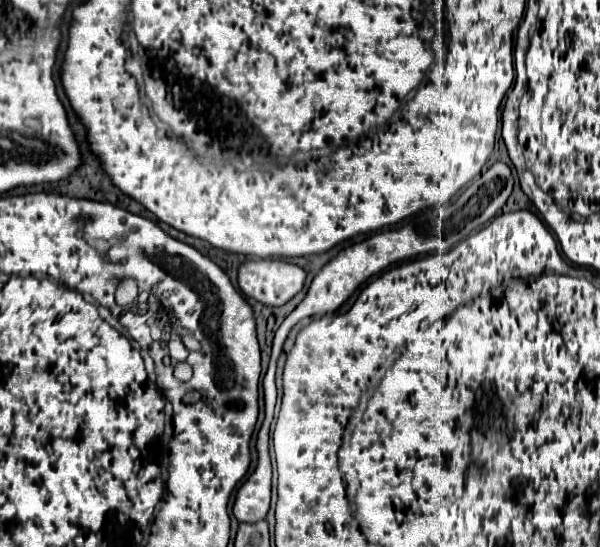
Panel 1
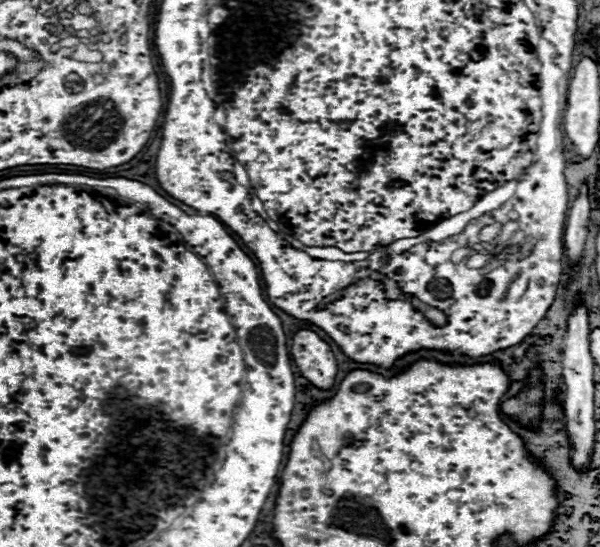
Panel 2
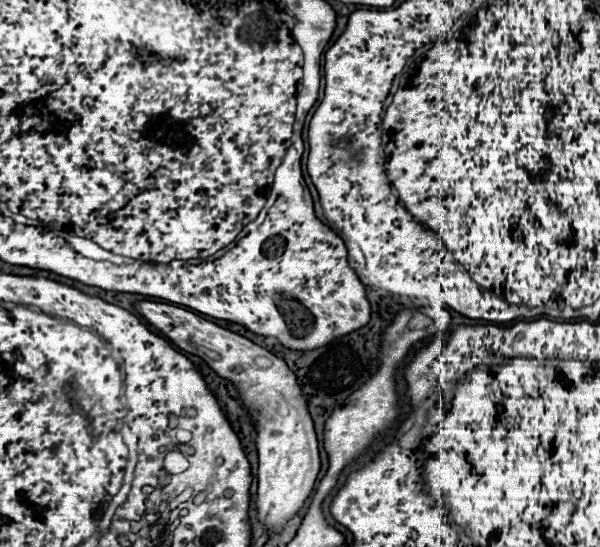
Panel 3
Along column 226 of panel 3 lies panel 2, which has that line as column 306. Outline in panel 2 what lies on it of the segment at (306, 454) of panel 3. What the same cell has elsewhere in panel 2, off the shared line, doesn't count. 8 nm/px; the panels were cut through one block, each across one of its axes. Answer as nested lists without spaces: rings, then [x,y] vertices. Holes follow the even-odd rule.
[[[300,330],[292,338],[290,354],[300,374],[316,388],[330,390],[336,382],[336,358],[330,346],[312,330]]]

